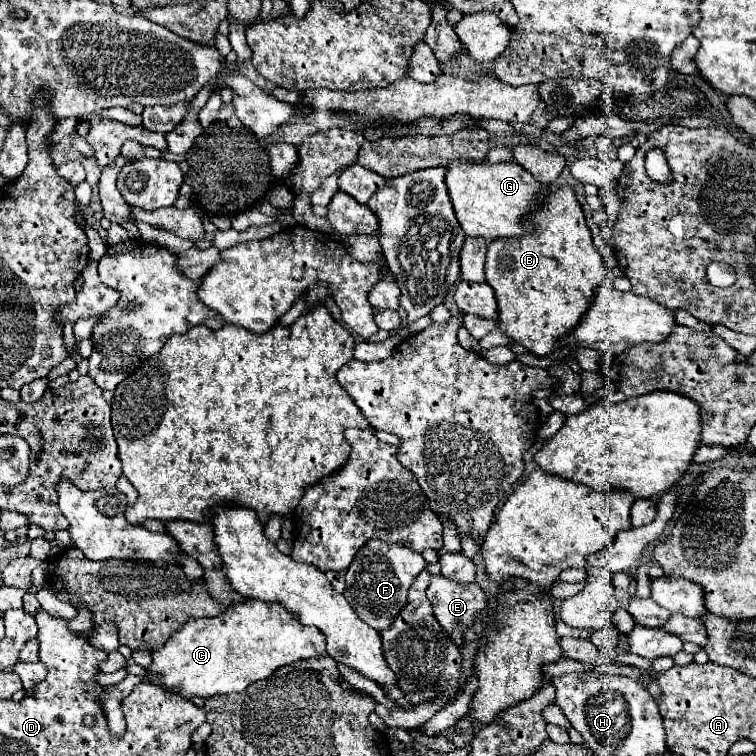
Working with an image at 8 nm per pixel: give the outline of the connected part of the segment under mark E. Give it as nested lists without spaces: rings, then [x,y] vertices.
[[[442,573],[430,577],[426,595],[434,607],[438,623],[458,645],[464,643],[464,633],[480,617],[480,611],[486,611],[486,595],[478,583],[460,585]]]

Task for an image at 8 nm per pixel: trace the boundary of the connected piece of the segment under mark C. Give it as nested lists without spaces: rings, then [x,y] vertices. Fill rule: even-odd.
[[[246,599],[242,603],[228,607],[224,613],[216,617],[188,621],[180,631],[176,631],[166,641],[162,649],[154,651],[150,671],[162,675],[162,685],[166,691],[176,691],[182,697],[210,697],[218,693],[220,695],[240,693],[250,683],[270,677],[278,667],[290,665],[292,661],[322,655],[326,655],[326,649],[324,649],[324,633],[320,633],[320,629],[300,625],[300,621],[296,621],[296,617],[292,617],[292,613],[284,609],[284,605]]]

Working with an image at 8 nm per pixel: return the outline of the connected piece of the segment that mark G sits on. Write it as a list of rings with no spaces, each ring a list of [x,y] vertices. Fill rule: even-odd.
[[[488,159],[480,163],[450,161],[444,183],[448,187],[456,219],[466,235],[496,239],[496,237],[520,237],[530,231],[528,227],[522,225],[522,217],[538,203],[540,183],[516,161],[506,163],[490,163]]]

